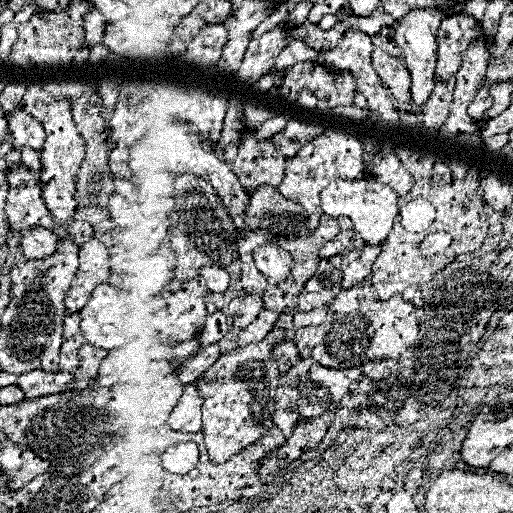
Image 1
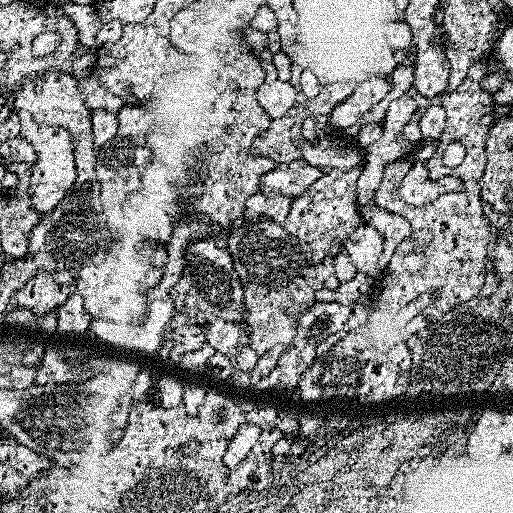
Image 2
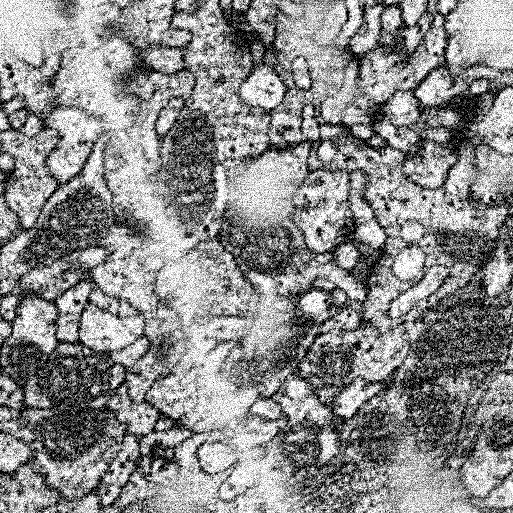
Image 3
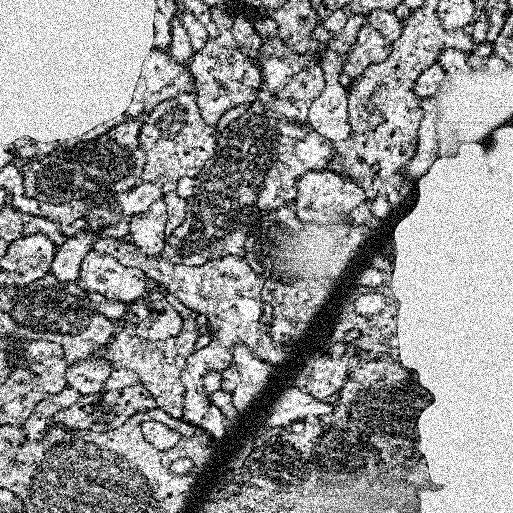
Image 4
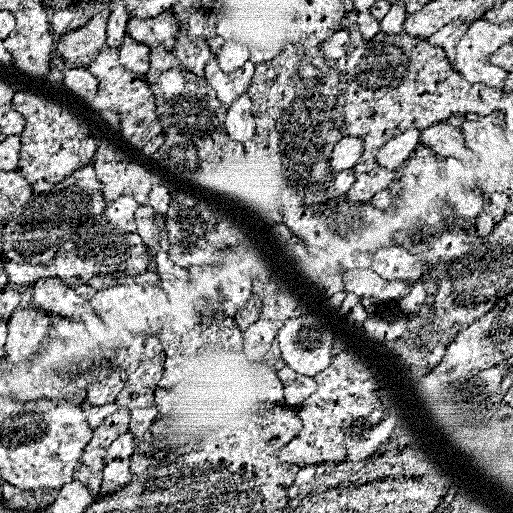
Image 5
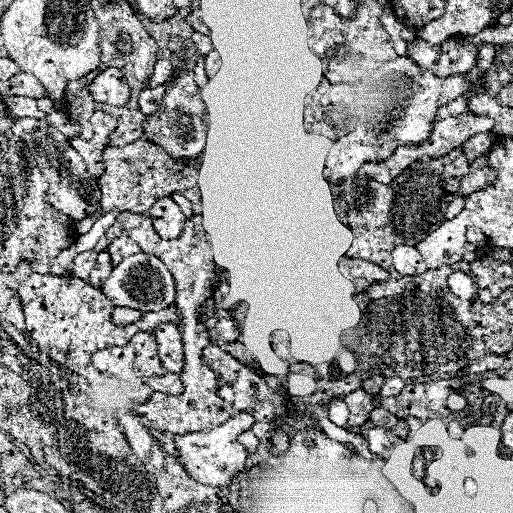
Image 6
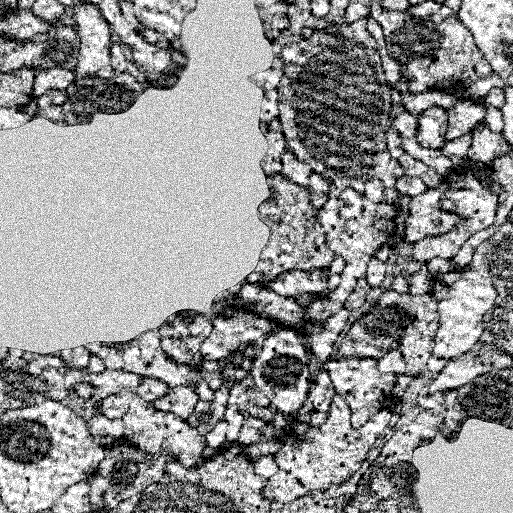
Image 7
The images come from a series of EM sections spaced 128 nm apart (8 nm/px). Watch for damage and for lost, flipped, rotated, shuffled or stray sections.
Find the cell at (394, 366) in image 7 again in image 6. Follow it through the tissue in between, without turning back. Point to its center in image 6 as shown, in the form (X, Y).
(171, 384)

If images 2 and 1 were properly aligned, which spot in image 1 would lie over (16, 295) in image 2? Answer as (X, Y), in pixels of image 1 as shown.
(25, 256)

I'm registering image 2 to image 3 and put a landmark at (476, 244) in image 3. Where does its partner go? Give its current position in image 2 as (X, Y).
(481, 259)

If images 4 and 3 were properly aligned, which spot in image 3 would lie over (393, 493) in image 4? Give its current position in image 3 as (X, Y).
(483, 430)

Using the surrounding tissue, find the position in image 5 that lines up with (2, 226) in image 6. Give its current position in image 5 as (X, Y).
(244, 487)

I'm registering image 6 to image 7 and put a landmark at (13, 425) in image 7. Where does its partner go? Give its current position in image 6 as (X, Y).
(81, 18)

